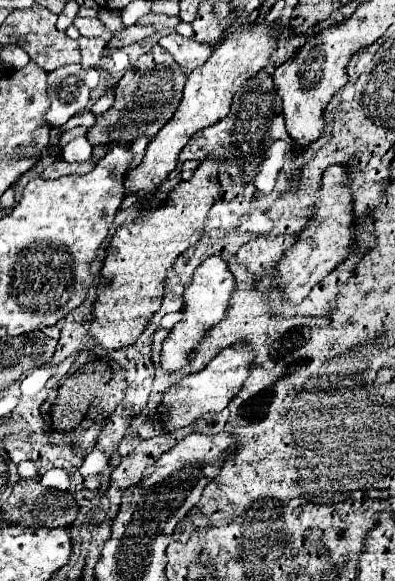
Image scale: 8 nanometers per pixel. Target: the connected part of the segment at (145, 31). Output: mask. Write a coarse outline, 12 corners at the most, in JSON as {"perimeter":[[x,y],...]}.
{"perimeter":[[128,26],[114,38],[126,48],[156,34],[154,26]]}

